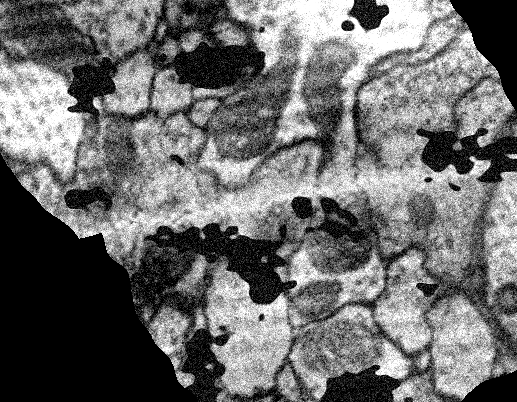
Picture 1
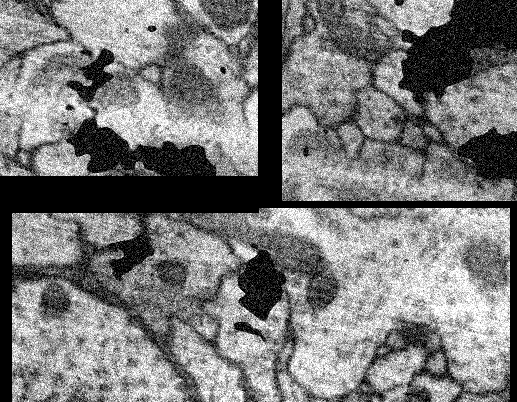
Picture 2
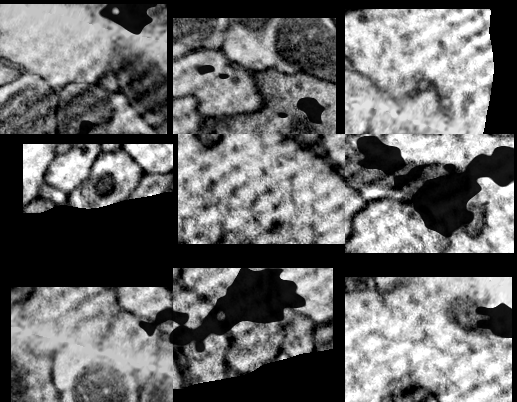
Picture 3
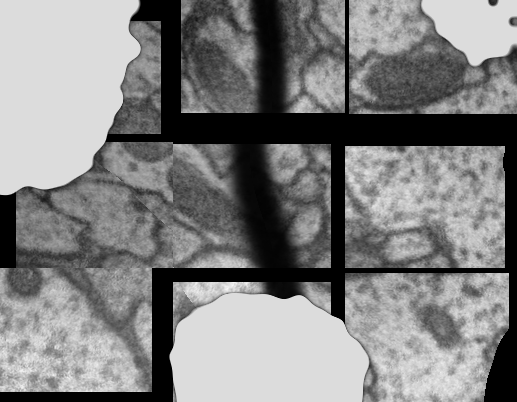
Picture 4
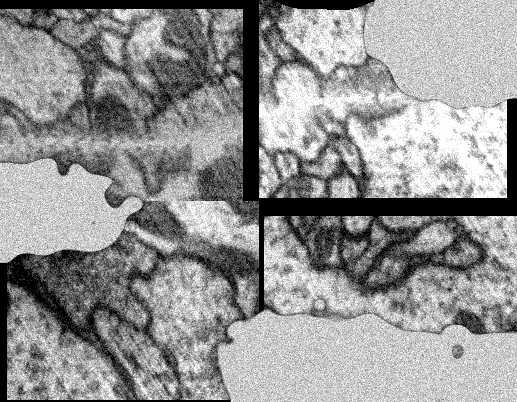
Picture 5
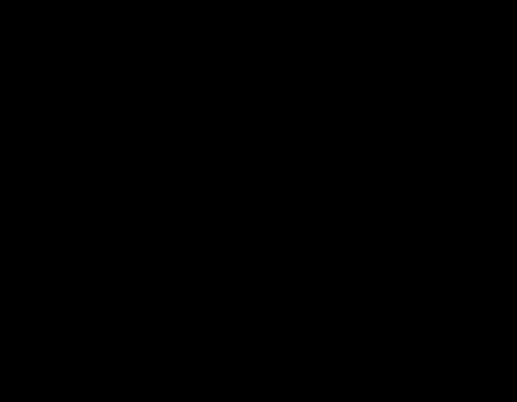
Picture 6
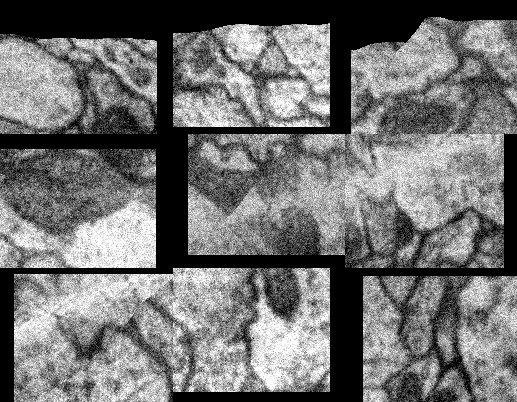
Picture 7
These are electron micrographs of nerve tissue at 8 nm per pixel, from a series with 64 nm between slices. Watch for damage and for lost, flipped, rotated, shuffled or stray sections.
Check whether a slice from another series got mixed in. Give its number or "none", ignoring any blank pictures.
none

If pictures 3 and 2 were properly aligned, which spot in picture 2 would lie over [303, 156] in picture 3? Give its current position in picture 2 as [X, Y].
[143, 340]

